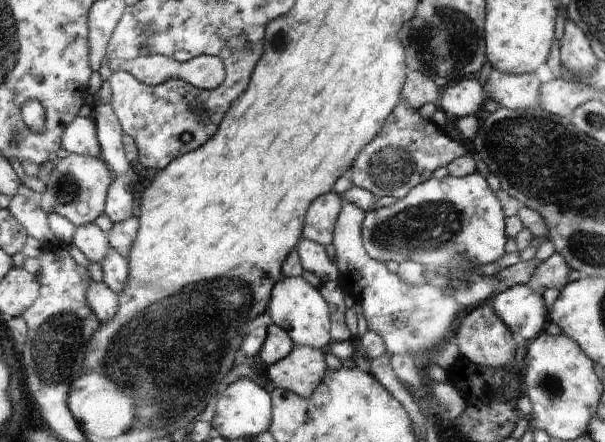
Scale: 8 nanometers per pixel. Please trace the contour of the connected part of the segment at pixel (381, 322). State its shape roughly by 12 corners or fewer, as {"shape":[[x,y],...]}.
{"shape":[[365,212],[333,232],[340,285],[387,352],[416,356],[450,334],[457,300],[407,285],[364,248]]}

